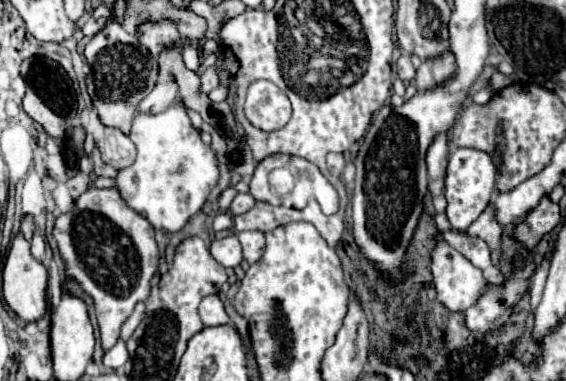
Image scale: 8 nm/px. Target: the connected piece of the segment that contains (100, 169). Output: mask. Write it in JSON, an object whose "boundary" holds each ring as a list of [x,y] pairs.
{"boundary":[[[93,149],[93,153],[91,153],[91,159],[93,159],[93,163],[95,163],[95,175],[101,175],[101,177],[111,177],[111,179],[117,175],[117,169],[109,167],[107,163],[103,163],[103,159],[101,159],[101,153],[99,153],[97,149]]]}

